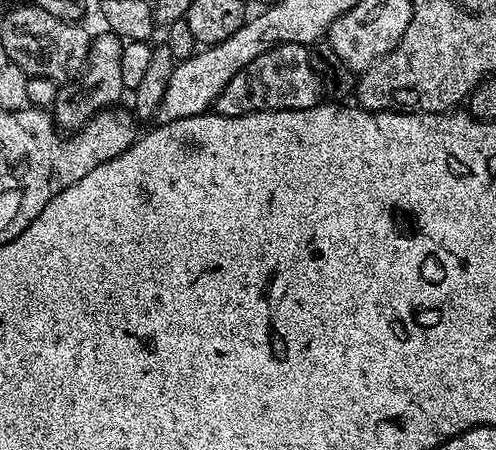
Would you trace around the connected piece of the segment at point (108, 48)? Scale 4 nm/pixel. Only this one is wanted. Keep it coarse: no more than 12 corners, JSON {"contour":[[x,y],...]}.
{"contour":[[95,35],[78,80],[56,91],[54,117],[75,132],[126,94],[124,42]]}

